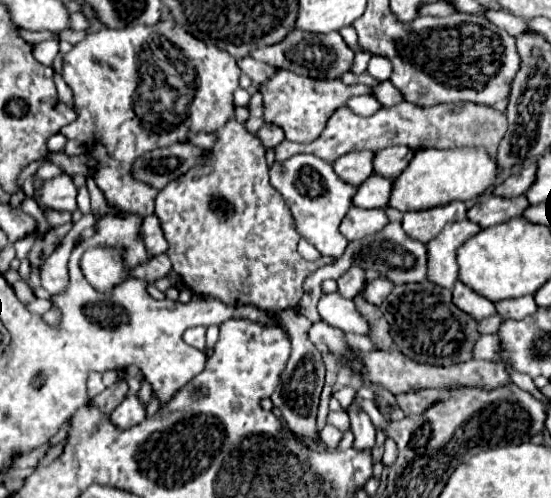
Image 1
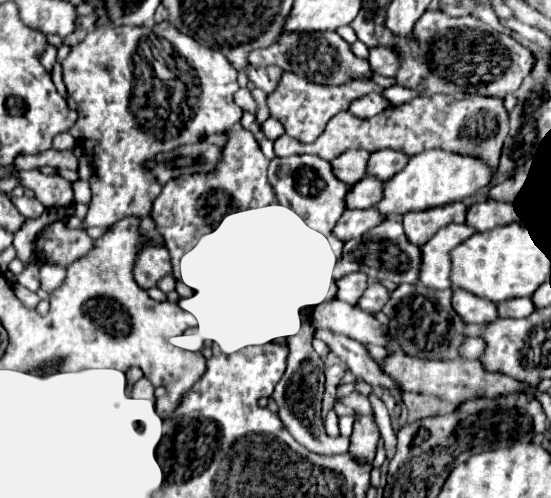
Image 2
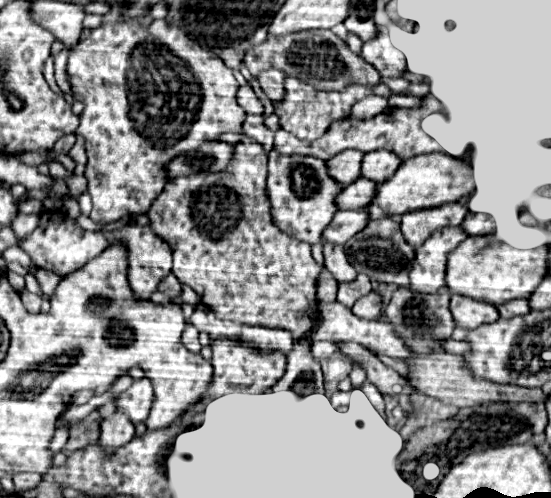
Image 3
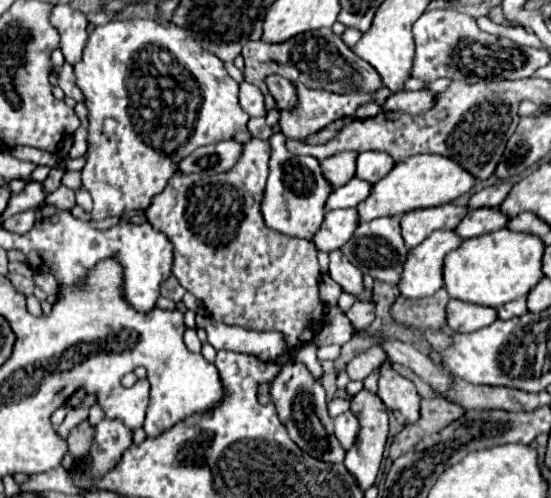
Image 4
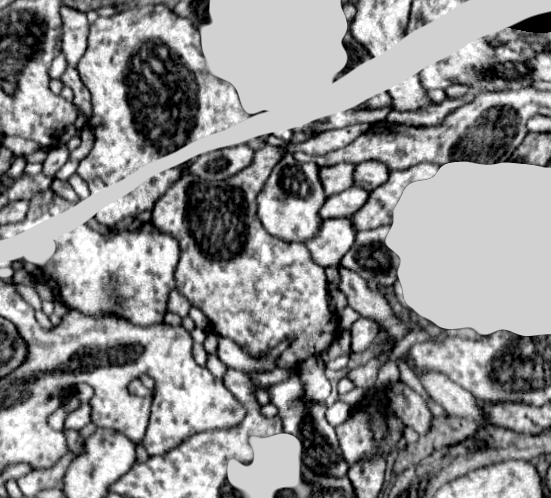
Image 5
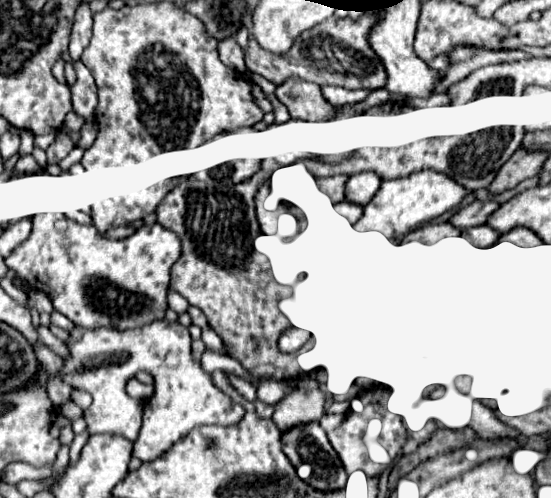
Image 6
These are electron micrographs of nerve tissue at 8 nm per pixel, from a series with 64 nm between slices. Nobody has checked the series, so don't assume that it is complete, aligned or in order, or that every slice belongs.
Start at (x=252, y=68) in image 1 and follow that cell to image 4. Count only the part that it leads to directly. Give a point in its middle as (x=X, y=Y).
(x=286, y=96)

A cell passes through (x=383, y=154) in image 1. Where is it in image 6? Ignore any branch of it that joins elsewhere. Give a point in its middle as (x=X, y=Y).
(x=360, y=189)

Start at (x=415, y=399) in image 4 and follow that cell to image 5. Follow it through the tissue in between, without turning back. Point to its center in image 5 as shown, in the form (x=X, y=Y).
(x=414, y=412)

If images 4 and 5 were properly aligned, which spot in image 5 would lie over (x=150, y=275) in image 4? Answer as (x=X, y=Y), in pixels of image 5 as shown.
(x=154, y=283)

